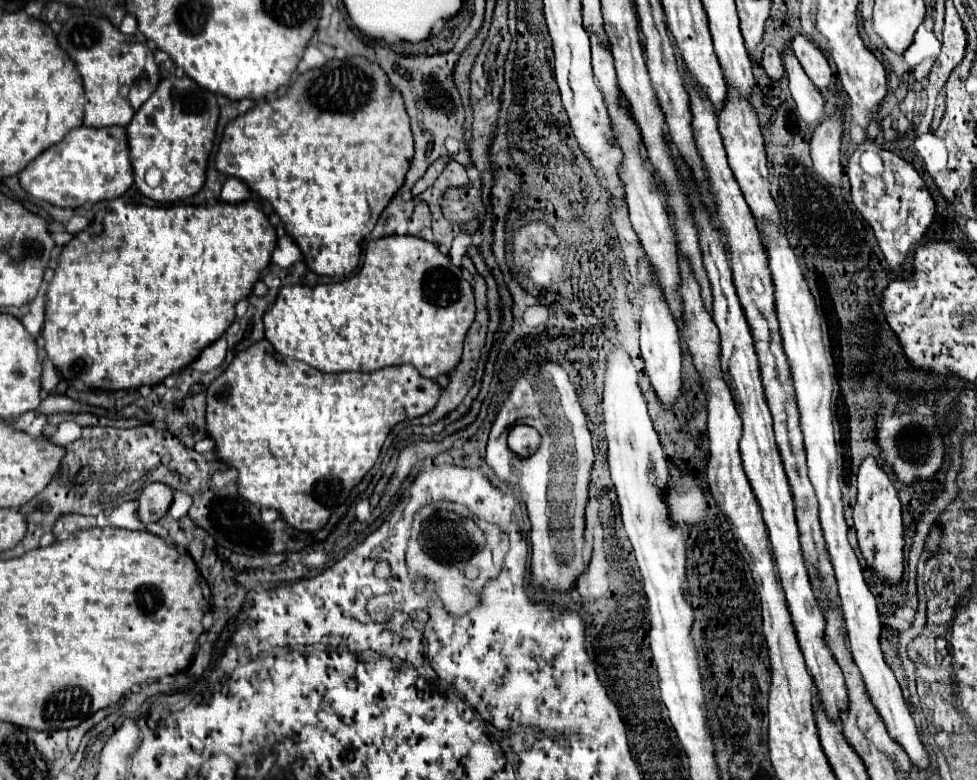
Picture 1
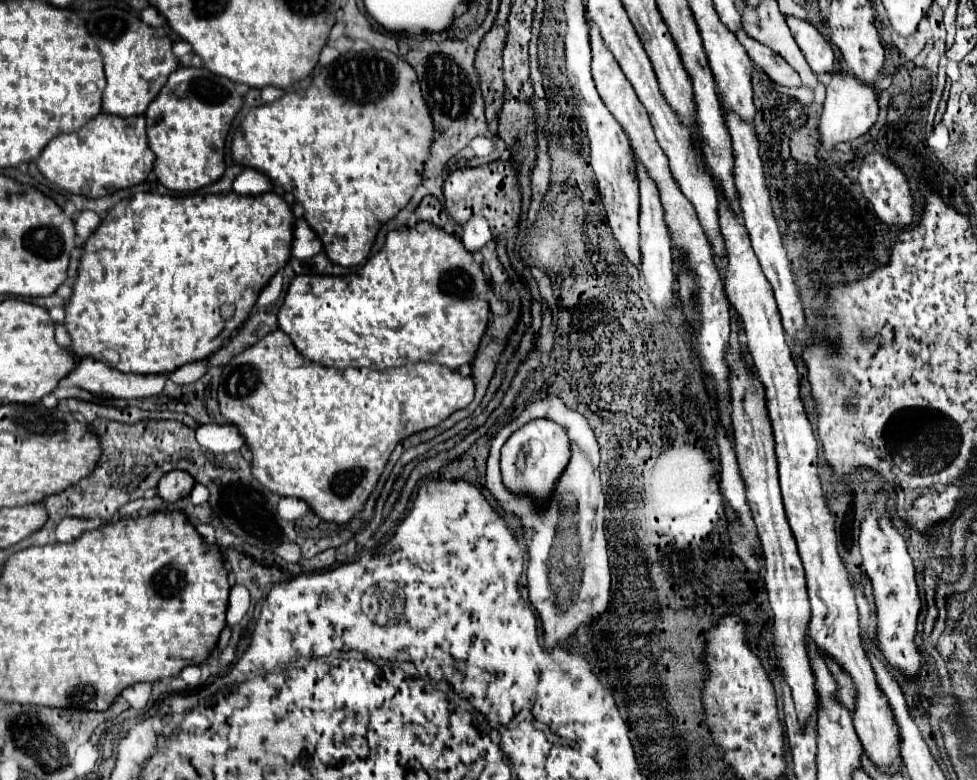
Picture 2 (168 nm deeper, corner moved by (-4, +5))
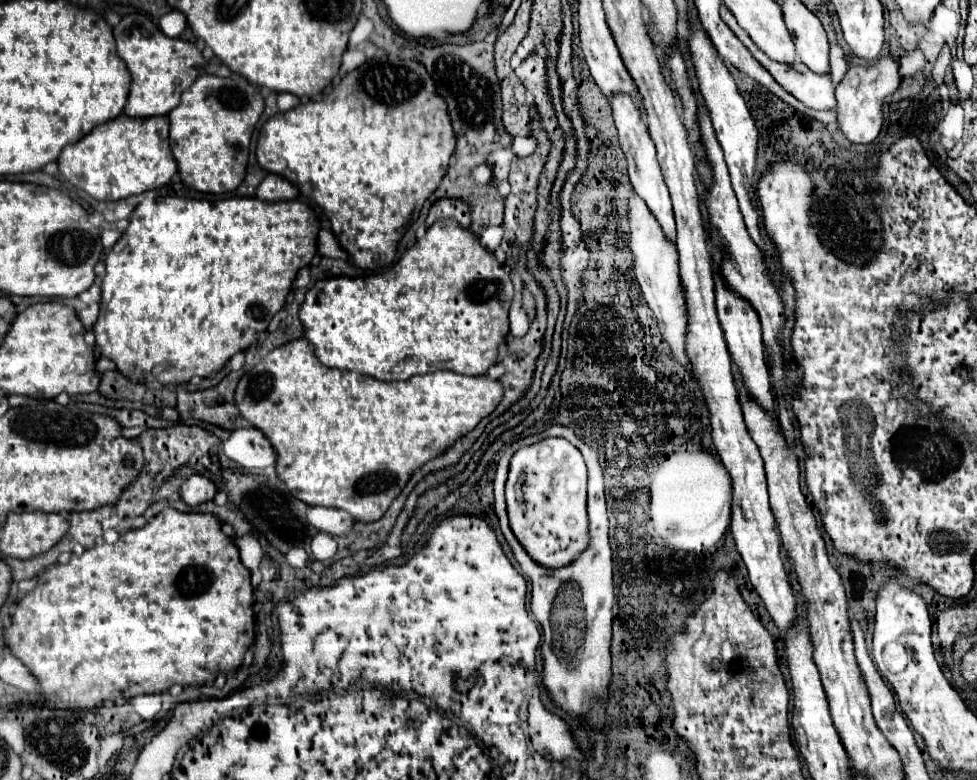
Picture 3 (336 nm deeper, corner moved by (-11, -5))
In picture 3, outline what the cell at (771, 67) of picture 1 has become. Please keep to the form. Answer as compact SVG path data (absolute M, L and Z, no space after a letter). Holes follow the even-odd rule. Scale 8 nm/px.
M720 8L720 14L722 14L722 18L724 18L724 22L732 28L732 32L738 36L738 40L752 52L752 56L774 76L774 80L784 88L784 90L788 90L794 98L798 98L804 106L808 106L808 108L814 108L814 110L832 110L832 108L836 108L836 98L834 98L834 84L832 84L832 78L830 78L830 74L824 74L824 76L816 76L812 70L808 70L808 68L792 68L792 66L788 66L788 64L780 64L780 62L774 62L774 60L770 60L752 40L750 40L750 36L748 36L748 32L746 30L742 30L740 26L738 26L738 22L736 22L736 18L732 16L732 12L728 10L728 8Z

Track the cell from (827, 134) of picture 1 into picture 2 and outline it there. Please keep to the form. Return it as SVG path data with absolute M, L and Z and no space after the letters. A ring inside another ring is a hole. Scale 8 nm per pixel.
M835 72L831 82L827 84L827 98L821 114L821 142L827 150L831 150L837 142L847 142L863 136L877 120L877 94L871 84L861 84L853 74Z

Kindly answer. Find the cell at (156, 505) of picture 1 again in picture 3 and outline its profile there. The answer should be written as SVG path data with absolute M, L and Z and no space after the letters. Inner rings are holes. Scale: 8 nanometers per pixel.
M190 476L180 488L182 500L192 508L202 502L212 500L214 494L216 494L216 486L210 480L206 480L204 476Z

